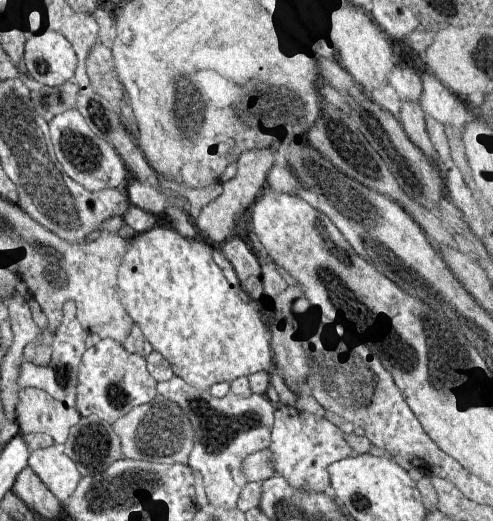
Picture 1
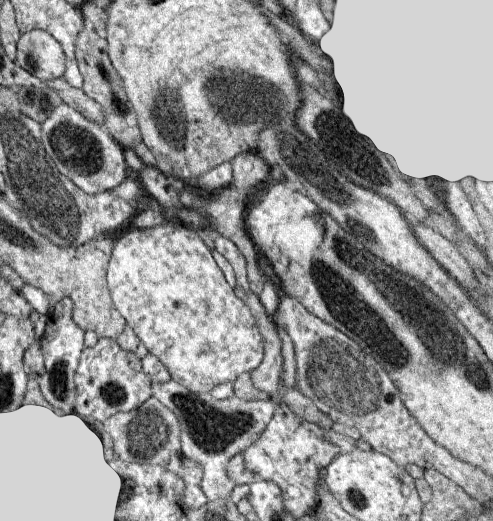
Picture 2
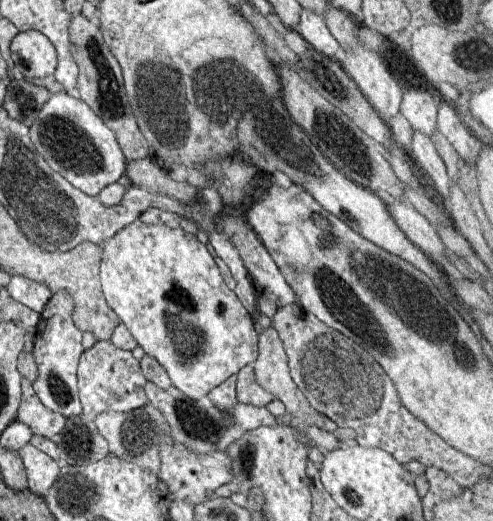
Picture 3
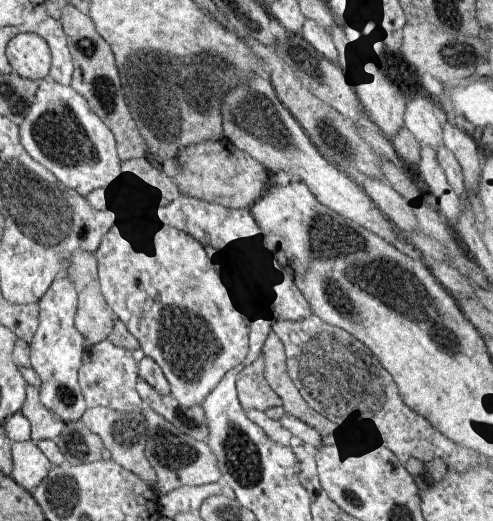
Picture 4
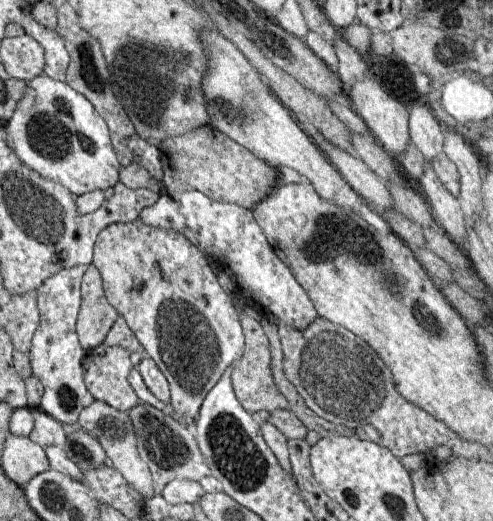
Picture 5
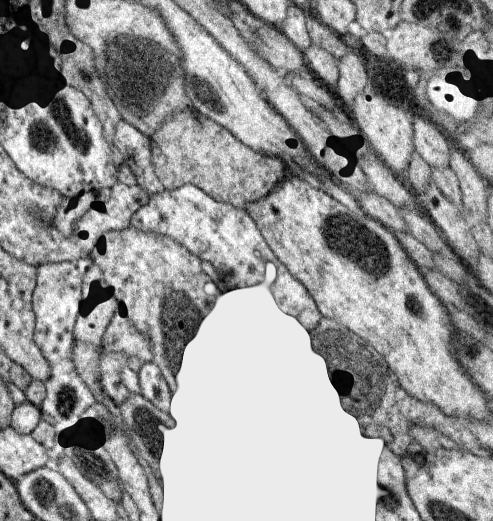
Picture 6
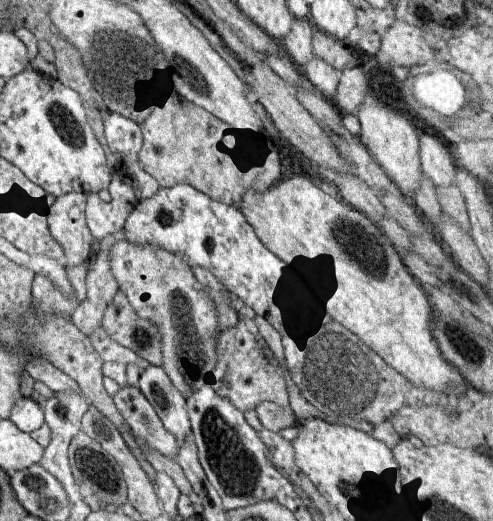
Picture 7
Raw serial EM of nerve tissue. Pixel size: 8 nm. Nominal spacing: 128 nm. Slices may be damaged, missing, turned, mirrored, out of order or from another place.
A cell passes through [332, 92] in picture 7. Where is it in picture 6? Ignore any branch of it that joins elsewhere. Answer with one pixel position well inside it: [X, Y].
[324, 67]

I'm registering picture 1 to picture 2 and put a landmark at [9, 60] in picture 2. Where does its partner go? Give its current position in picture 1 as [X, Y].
[9, 60]

